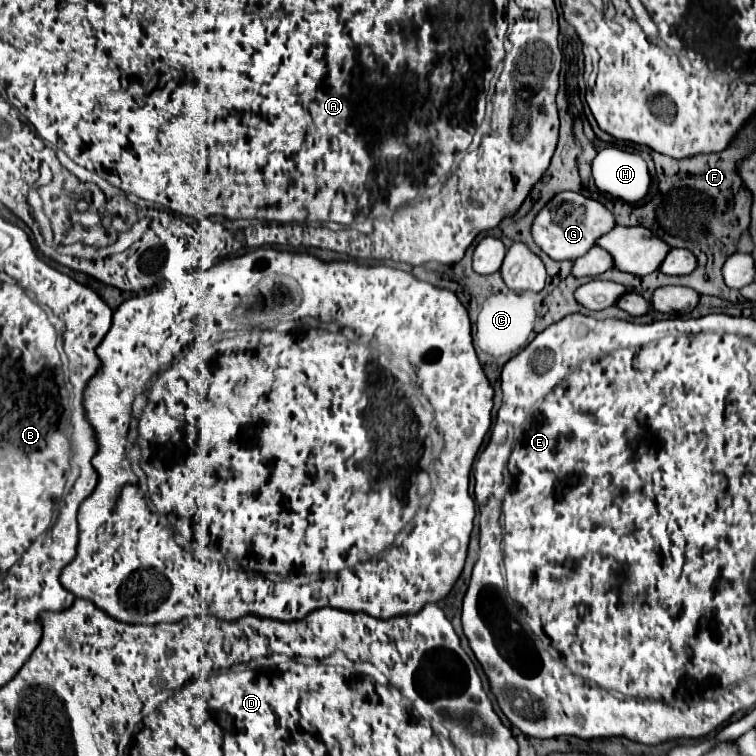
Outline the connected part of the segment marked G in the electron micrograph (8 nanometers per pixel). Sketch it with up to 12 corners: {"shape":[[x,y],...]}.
{"shape":[[565,191],[533,223],[555,261],[583,257],[615,227],[597,199]]}

